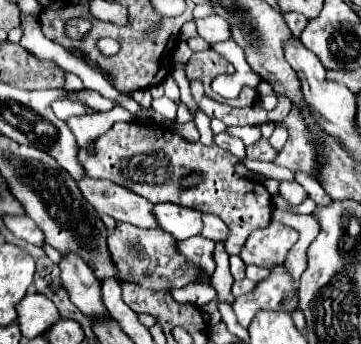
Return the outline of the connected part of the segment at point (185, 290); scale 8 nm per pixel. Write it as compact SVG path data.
M188 283L182 289L170 289L170 295L178 303L192 303L196 307L204 307L212 299L216 299L216 289L210 283Z

